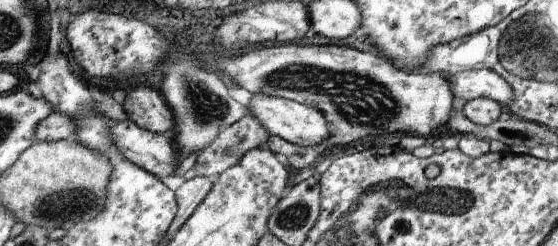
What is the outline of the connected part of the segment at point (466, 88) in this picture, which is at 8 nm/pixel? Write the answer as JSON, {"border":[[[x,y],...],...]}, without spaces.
{"border":[[[464,70],[447,75],[453,97],[463,98],[466,102],[476,98],[488,98],[498,103],[511,103],[513,91],[510,84],[501,76],[490,70]]]}

